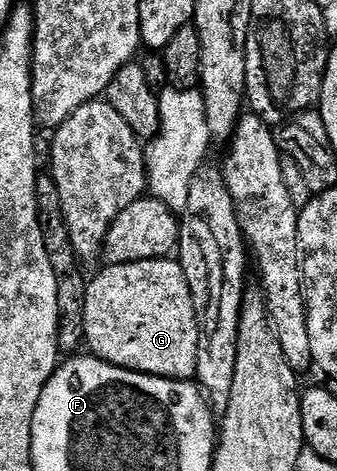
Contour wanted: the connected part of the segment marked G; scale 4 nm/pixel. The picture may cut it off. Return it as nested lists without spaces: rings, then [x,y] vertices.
[[[176,258],[148,259],[134,263],[105,265],[97,276],[88,280],[84,346],[92,354],[116,367],[142,371],[161,379],[189,381],[197,374],[197,358],[201,344],[201,325],[193,304],[193,294],[180,262]]]

